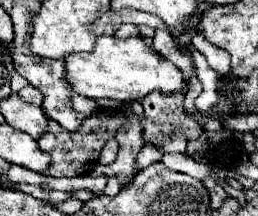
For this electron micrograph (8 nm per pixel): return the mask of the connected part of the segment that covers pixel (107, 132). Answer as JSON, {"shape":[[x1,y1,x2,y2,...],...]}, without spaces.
{"shape":[[97,110,75,132,67,132,65,128,61,128,57,122,51,120,49,122,49,130,37,140,39,148,45,150,47,154,51,154,51,160,53,160,49,170,45,170,43,174,47,174,47,176,79,176,79,174,89,174,93,170,93,166,97,164,99,152,105,146,105,142,115,138,117,130,121,126,125,126,125,122,129,122,129,116,123,110]]}

